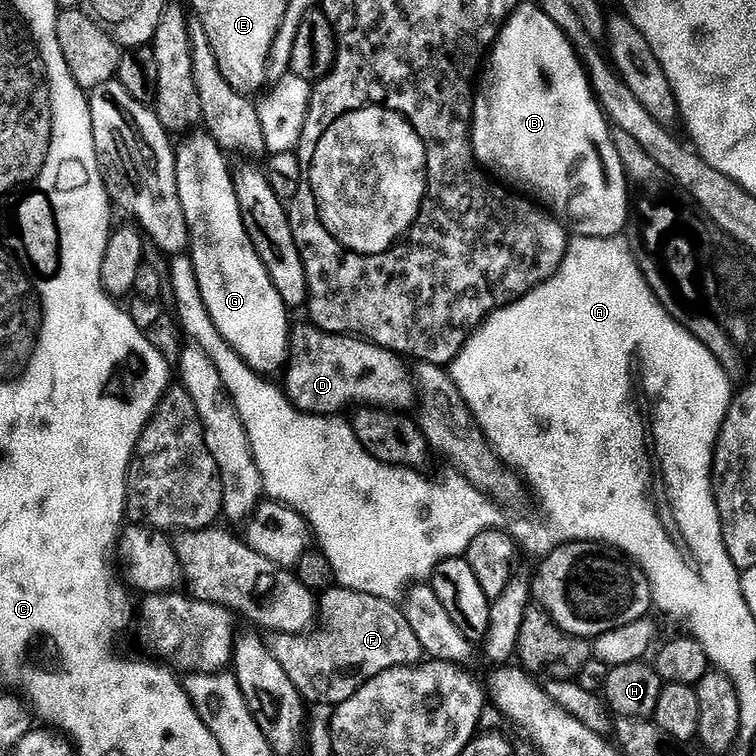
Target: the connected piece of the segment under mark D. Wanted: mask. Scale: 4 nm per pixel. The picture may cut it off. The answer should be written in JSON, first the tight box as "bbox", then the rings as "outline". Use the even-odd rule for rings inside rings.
{"bbox":[282,323,418,416],"outline":[[[297,323],[291,329],[290,359],[286,365],[288,377],[282,383],[282,388],[300,411],[317,416],[340,414],[343,413],[343,408],[351,409],[353,405],[408,410],[415,400],[417,403],[418,389],[413,373],[403,363],[407,364],[397,353],[388,348],[379,348],[369,340],[361,340],[359,336],[335,336],[332,332],[323,332],[311,323]]]}

